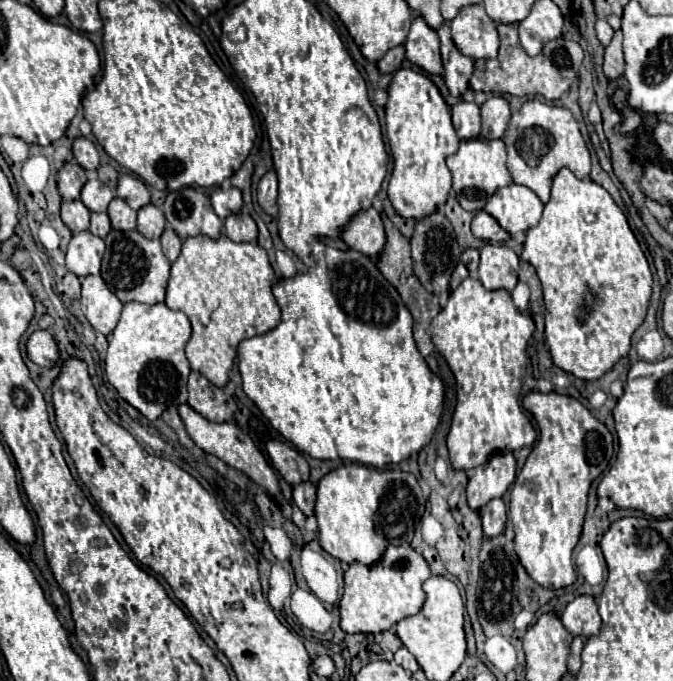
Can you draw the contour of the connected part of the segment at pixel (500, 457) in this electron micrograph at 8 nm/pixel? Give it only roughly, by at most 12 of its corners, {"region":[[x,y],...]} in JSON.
{"region":[[504,451],[468,471],[468,505],[480,509],[514,483],[516,459]]}

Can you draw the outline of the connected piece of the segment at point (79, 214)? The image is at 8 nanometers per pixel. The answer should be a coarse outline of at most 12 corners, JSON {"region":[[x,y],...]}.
{"region":[[62,203],[62,221],[76,235],[88,231],[90,211],[84,203]]}

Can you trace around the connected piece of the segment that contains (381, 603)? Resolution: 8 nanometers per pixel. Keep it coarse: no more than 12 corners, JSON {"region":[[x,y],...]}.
{"region":[[390,545],[344,573],[340,627],[392,629],[426,601],[428,561]]}

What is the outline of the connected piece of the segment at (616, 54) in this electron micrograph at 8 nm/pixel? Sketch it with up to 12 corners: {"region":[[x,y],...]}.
{"region":[[616,31],[604,53],[604,75],[624,73],[622,31]]}

